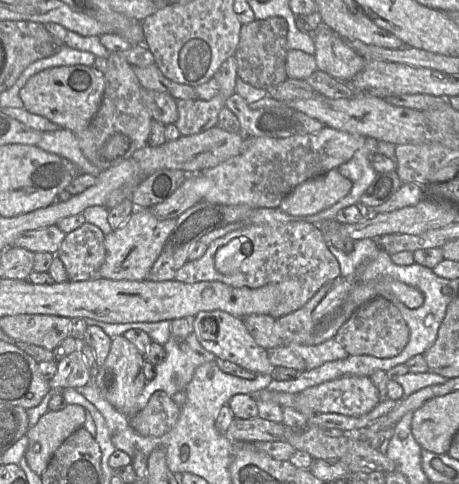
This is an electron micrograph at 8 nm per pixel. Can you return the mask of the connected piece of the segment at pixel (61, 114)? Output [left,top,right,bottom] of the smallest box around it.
[20,65,105,134]

